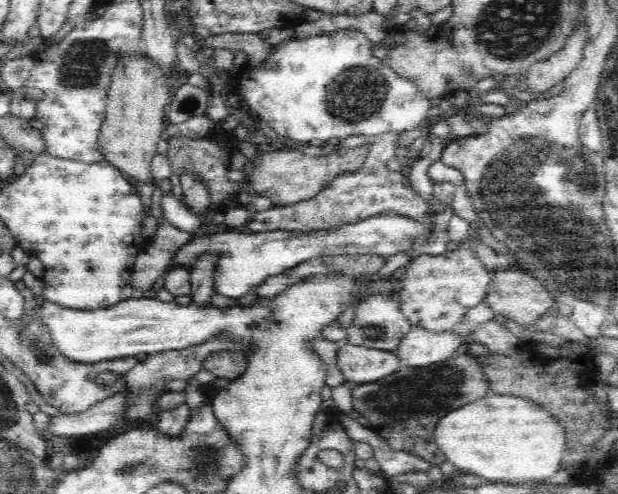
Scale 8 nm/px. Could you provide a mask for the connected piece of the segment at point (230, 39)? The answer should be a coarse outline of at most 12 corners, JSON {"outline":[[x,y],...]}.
{"outline":[[224,33],[202,49],[243,50],[257,69],[272,45],[255,33]]}

